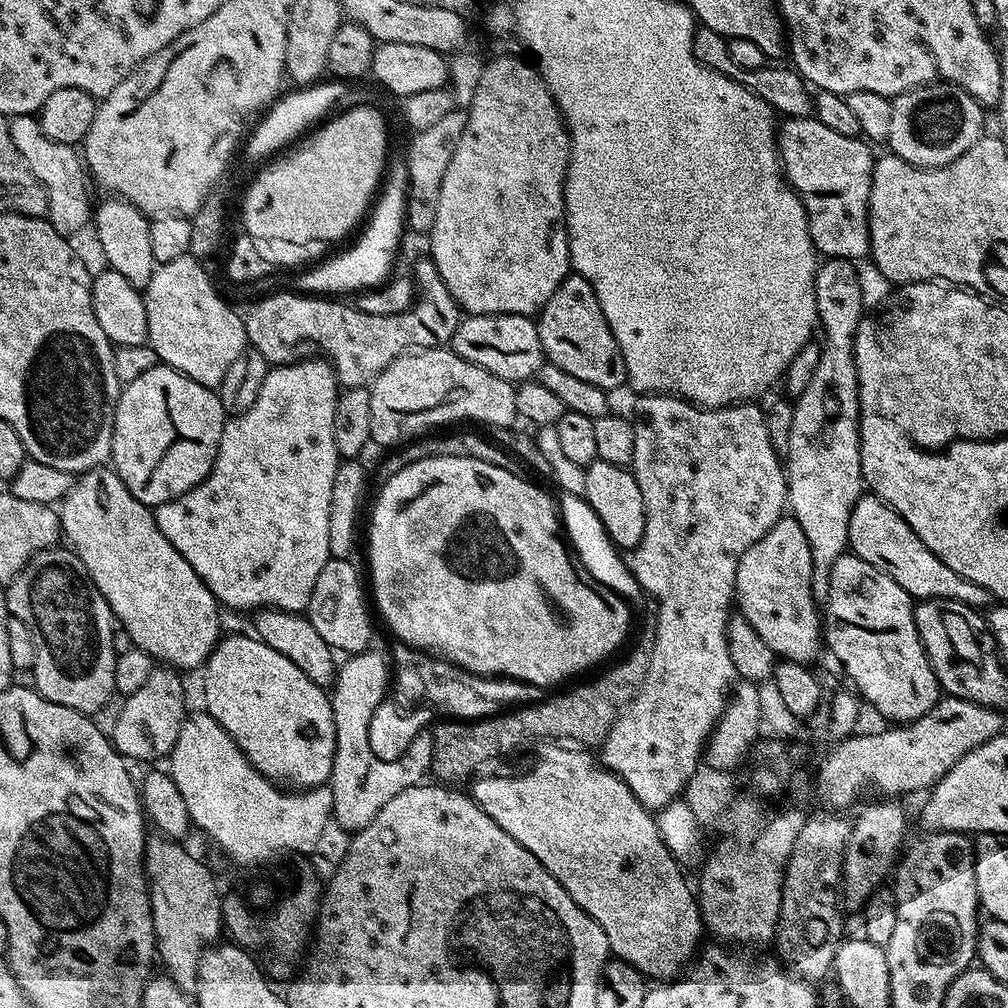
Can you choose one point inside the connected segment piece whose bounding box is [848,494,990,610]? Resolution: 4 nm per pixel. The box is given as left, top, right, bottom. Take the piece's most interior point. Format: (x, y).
(878, 535)

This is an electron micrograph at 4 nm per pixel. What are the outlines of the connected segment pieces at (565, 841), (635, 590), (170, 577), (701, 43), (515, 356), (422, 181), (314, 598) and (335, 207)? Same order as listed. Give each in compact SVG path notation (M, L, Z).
M576 746L549 748L552 749L542 753L532 772L525 776L484 774L473 779L472 801L486 810L514 842L526 846L564 887L566 894L574 898L577 906L602 926L615 959L625 960L652 982L676 979L689 967L701 947L702 921L697 893L693 885L691 888L684 881L681 865L664 845L657 817L644 808L642 802L634 798L630 786L604 767L591 751Z
M563 493L558 502L558 511L561 515L561 525L569 545L573 548L581 567L591 574L596 581L602 582L607 588L614 589L633 607L640 606L646 601L646 594L633 575L631 567L620 558L621 553L606 534L601 519L594 513L587 500L581 495Z
M101 466L83 473L75 481L72 491L59 505L58 515L63 539L88 571L88 577L102 598L106 598L115 623L122 625L126 634L130 634L133 645L150 654L153 661L161 665L177 670L199 669L221 639L222 608L216 595L205 586L202 578L198 578L194 566L190 566L190 562L186 562L186 558L170 546L166 534L158 530L153 509L138 502L138 498L126 490L111 467Z
M703 26L697 27L692 49L694 50L694 58L698 62L702 62L706 67L712 68L715 72L720 72L726 78L746 86L746 90L758 94L758 98L762 98L762 102L770 105L772 111L781 117L808 118L813 115L813 93L810 91L804 77L796 71L795 67L771 68L771 66L765 66L758 70L742 70L742 66L737 66L734 63L734 58L730 58L728 40L717 34L714 30Z
M465 315L452 331L450 347L462 358L466 358L466 362L474 362L474 366L482 366L482 370L490 370L490 374L513 382L527 382L533 379L540 367L546 363L542 342L538 338L536 320L532 316Z
M457 110L444 115L434 126L426 126L426 130L416 132L408 144L408 195L406 197L406 224L416 232L431 233L434 218L438 210L438 194L442 190L442 178L446 174L446 166L450 166L450 158L454 158L454 150L462 138L462 130L466 130L467 111Z
M329 558L326 566L322 566L322 574L318 574L318 582L314 582L314 594L310 594L306 609L308 621L312 623L314 630L318 630L320 637L337 653L348 652L344 654L367 652L371 645L368 643L372 640L373 613L366 595L366 584L365 581L364 584L360 581L360 572L352 563L351 559Z
M352 108L349 112L334 117L305 148L298 149L293 156L288 156L285 160L278 161L273 168L257 174L256 181L249 186L248 193L244 196L243 231L251 236L274 234L280 240L294 241L309 240L310 235L347 237L348 228L354 227L356 220L363 221L369 205L373 203L374 193L386 168L384 155L387 152L388 132L384 129L384 120L378 109Z

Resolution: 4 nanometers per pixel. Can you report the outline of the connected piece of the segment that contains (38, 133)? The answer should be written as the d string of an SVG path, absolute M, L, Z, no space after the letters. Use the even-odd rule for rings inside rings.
M35 115L11 117L8 129L18 154L22 154L26 166L30 166L34 178L38 178L38 182L42 182L46 190L48 223L54 226L54 230L58 230L58 234L66 238L72 238L75 232L82 231L87 224L89 227L94 216L94 200L88 197L90 180L86 175L86 165L81 153L73 145L54 142L54 138L46 138L40 121Z

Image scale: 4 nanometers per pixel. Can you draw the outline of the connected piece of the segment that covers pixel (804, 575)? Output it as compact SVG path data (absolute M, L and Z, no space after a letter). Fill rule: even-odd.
M781 518L763 538L750 546L750 550L746 550L746 554L742 554L736 571L734 604L739 615L744 616L754 630L758 630L762 642L766 642L766 646L770 646L780 660L811 665L820 648L822 652L822 616L812 597L810 546L806 542L806 534L802 534L802 526L798 526L796 520Z

